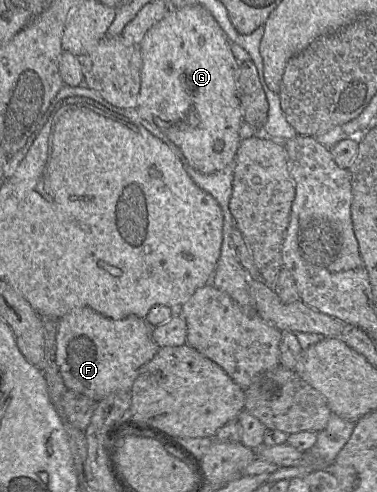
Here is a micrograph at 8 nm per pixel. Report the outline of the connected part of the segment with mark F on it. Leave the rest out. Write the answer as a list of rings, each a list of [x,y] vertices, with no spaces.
[[[89,307],[72,310],[59,319],[56,337],[55,361],[67,390],[83,394],[95,402],[117,392],[131,392],[139,370],[150,362],[161,348],[152,338],[151,327],[145,319],[127,316],[113,320],[97,313]]]

